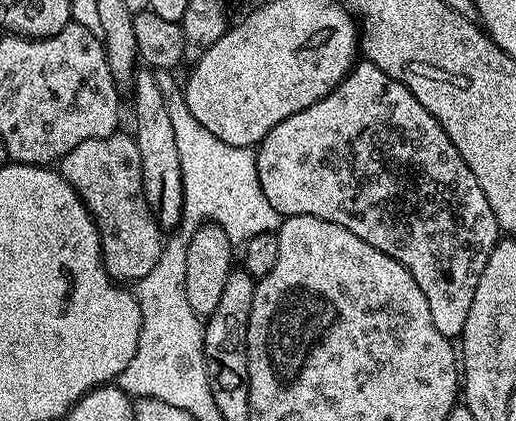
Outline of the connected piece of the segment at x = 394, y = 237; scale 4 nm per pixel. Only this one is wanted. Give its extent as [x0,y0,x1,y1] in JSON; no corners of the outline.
[255,60,499,339]

